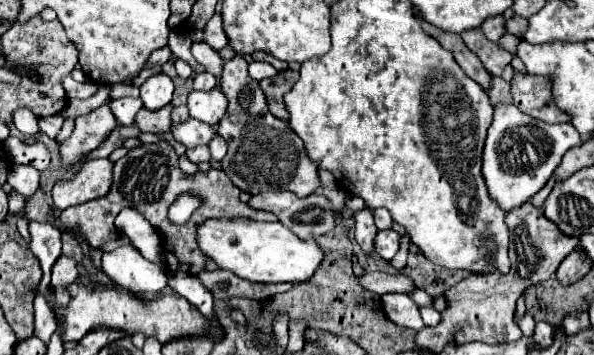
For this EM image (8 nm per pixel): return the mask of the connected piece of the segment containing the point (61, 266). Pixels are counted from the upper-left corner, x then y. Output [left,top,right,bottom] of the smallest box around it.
[51,255,79,305]

